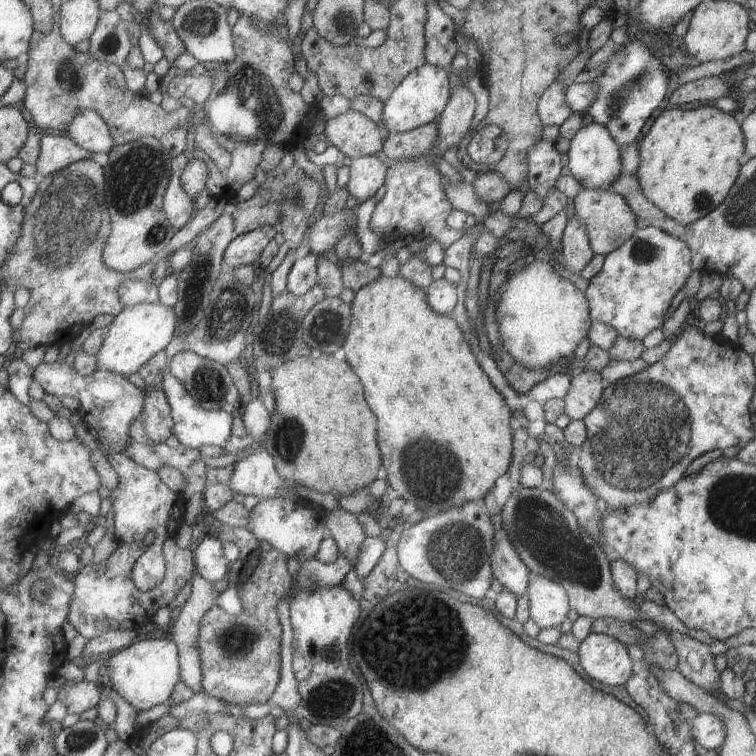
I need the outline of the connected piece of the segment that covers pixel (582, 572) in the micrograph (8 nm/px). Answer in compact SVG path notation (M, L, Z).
M518 468L509 469L512 489L501 512L503 530L510 538L517 556L533 573L559 583L568 594L569 606L580 617L592 620L613 617L620 621L639 619L640 606L616 589L611 574L611 562L599 542L581 528L575 515L552 490L524 487L518 482Z

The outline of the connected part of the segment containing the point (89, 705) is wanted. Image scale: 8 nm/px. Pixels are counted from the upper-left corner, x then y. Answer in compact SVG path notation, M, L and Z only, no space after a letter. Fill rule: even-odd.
M88 680L67 684L59 690L59 699L68 706L69 714L79 714L100 706L103 687Z

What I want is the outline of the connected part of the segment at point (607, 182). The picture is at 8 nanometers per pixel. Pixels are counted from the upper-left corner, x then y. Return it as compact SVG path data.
M588 121L583 128L576 132L574 139L571 141L569 156L565 159L565 163L570 167L574 178L585 189L610 188L621 174L621 154L620 146L614 141L606 126Z

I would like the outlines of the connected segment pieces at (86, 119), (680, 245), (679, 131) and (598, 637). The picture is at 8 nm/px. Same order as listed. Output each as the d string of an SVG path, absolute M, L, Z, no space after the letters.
M82 110L70 126L70 136L94 154L112 152L116 139L109 122L96 110Z
M655 227L637 229L622 246L605 256L602 270L590 280L585 296L591 320L612 326L622 337L642 341L654 329L662 328L664 313L692 272L691 251L683 241Z
M700 106L696 110L672 108L658 116L640 146L640 166L635 174L643 194L659 210L682 225L690 225L711 214L730 193L745 161L745 139L732 113L715 106Z
M591 633L580 644L578 654L587 677L606 685L625 685L637 667L632 663L628 648L603 633Z

